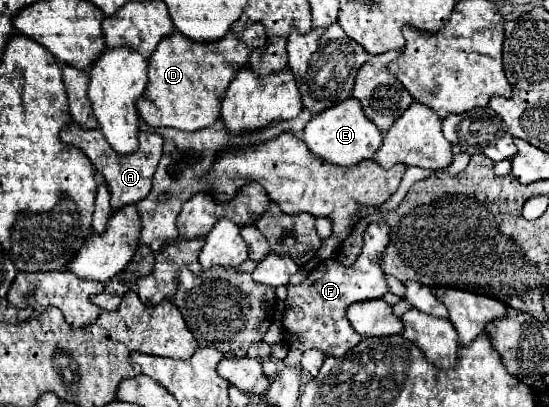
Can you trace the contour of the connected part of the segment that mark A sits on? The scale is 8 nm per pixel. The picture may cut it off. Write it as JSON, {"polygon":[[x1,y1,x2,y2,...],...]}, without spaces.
{"polygon":[[71,122,67,128,61,130,61,140,65,144,73,144,85,152,85,156,91,160,91,164,105,176,105,182,111,192,111,208,119,210,127,204,133,204,137,200,143,200,151,190,151,178,155,174,155,168,159,164,161,152,163,152,163,138,139,132,139,148,133,154,119,154,115,152,103,138,103,132,99,128,81,128,77,122]]}

